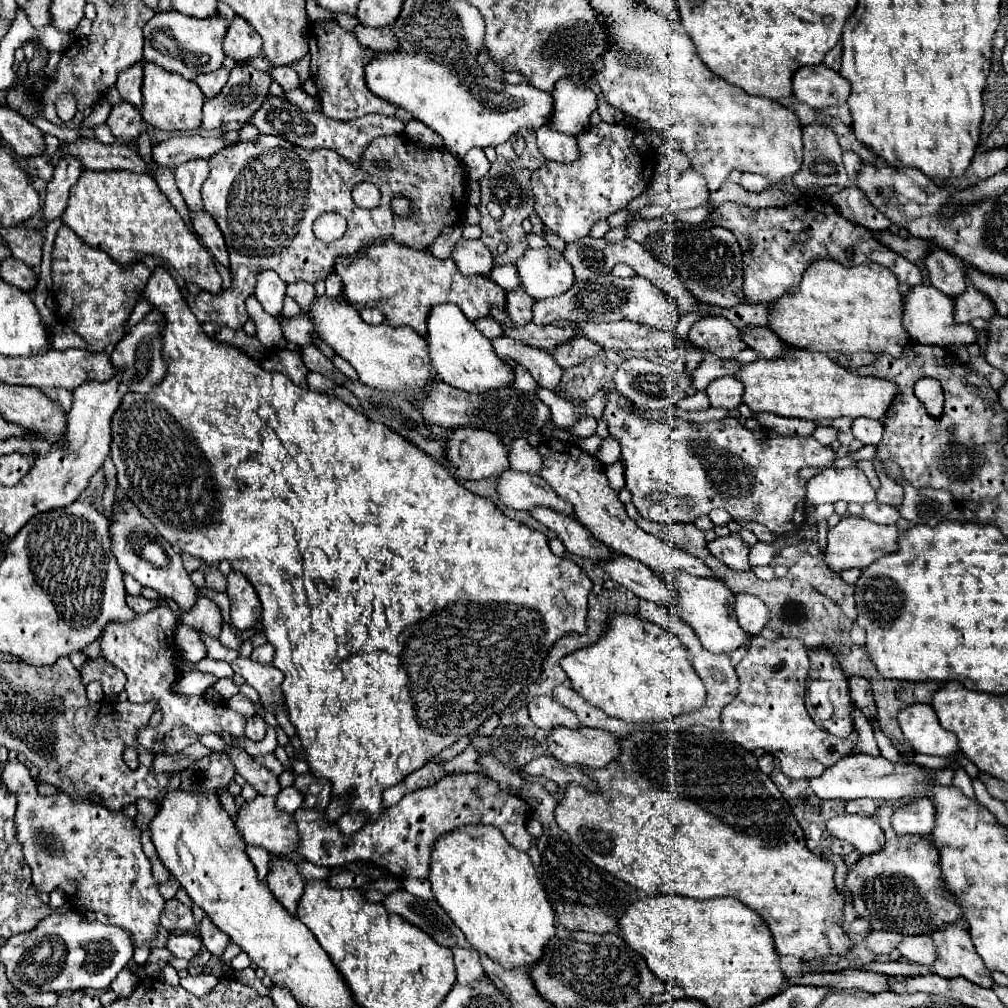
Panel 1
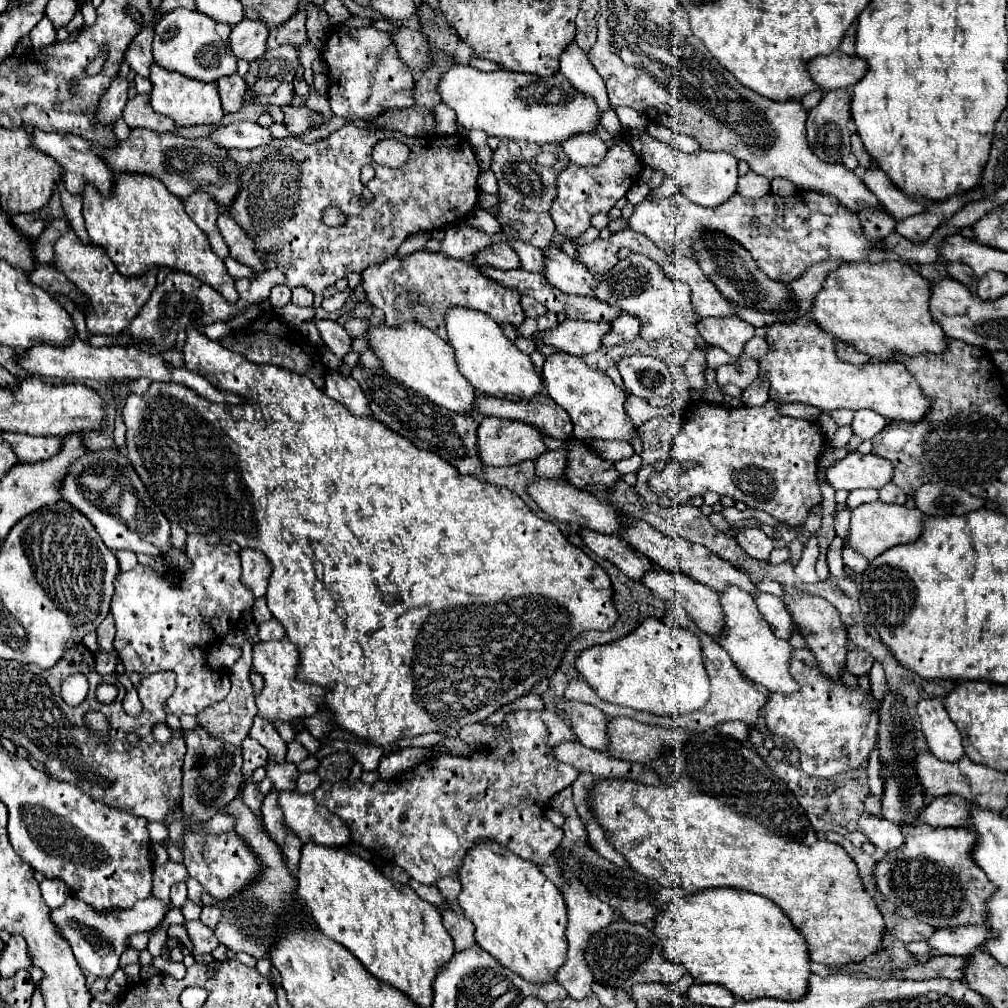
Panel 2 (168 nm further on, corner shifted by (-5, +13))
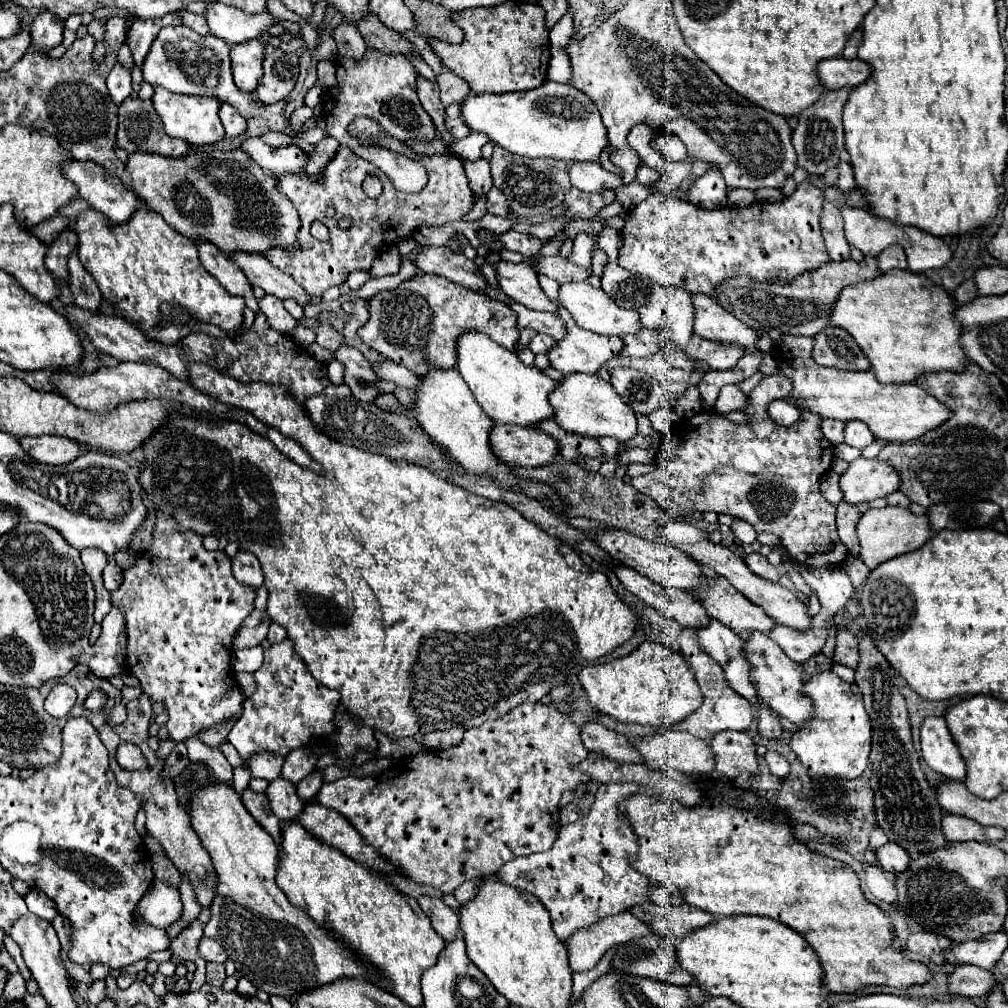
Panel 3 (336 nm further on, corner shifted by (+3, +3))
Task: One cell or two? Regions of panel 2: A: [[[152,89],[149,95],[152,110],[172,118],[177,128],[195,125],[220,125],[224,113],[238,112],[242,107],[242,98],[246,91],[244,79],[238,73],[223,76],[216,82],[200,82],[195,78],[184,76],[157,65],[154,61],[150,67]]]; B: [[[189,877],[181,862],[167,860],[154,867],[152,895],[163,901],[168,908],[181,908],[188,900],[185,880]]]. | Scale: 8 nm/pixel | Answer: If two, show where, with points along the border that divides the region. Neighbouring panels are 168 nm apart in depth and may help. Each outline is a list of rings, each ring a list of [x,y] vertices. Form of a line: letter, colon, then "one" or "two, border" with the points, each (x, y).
A: two, border (216, 82), (217, 95), (224, 112)
B: two, border (184, 882), (178, 881), (169, 890), (170, 906)

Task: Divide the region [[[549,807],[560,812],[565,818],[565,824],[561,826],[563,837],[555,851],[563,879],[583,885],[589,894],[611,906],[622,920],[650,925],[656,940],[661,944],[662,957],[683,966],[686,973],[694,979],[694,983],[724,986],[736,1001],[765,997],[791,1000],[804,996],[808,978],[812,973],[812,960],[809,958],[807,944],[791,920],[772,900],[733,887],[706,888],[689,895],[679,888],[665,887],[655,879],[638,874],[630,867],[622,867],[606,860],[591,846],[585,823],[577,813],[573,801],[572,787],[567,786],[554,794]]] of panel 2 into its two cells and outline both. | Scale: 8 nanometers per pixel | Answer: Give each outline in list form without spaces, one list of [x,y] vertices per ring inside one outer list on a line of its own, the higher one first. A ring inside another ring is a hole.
[[[572,787],[561,790],[550,799],[549,807],[560,812],[565,818],[561,826],[562,840],[555,851],[557,864],[562,871],[563,879],[575,881],[583,885],[589,894],[602,900],[622,920],[643,925],[651,925],[654,916],[658,915],[661,906],[668,905],[686,895],[684,890],[669,888],[659,884],[655,879],[638,874],[630,867],[622,867],[603,858],[595,847],[591,846],[585,823],[577,813],[573,801]]]
[[[713,887],[682,896],[660,908],[650,929],[659,940],[662,957],[685,968],[697,984],[719,984],[733,994],[736,1001],[757,998],[798,999],[807,990],[812,973],[807,944],[783,910],[765,896],[740,888]]]

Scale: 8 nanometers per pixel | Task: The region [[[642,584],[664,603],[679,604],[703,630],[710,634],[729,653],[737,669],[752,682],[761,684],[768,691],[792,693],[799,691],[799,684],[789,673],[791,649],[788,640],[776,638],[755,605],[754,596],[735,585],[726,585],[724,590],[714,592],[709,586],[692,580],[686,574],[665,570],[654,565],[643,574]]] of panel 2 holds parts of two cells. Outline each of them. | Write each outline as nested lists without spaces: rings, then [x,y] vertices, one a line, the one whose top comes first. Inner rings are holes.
[[[657,565],[643,574],[642,584],[650,588],[651,593],[656,598],[663,600],[664,603],[679,604],[683,607],[687,614],[691,616],[693,622],[699,626],[699,629],[703,630],[704,634],[710,634],[713,637],[719,634],[720,627],[722,627],[723,613],[720,611],[718,593],[711,590],[709,586],[692,580],[686,574],[665,570]]]
[[[726,585],[718,592],[722,627],[715,640],[729,653],[737,669],[752,682],[761,684],[768,691],[792,693],[799,691],[799,684],[789,673],[791,649],[788,640],[776,638],[755,605],[754,596],[735,585]]]

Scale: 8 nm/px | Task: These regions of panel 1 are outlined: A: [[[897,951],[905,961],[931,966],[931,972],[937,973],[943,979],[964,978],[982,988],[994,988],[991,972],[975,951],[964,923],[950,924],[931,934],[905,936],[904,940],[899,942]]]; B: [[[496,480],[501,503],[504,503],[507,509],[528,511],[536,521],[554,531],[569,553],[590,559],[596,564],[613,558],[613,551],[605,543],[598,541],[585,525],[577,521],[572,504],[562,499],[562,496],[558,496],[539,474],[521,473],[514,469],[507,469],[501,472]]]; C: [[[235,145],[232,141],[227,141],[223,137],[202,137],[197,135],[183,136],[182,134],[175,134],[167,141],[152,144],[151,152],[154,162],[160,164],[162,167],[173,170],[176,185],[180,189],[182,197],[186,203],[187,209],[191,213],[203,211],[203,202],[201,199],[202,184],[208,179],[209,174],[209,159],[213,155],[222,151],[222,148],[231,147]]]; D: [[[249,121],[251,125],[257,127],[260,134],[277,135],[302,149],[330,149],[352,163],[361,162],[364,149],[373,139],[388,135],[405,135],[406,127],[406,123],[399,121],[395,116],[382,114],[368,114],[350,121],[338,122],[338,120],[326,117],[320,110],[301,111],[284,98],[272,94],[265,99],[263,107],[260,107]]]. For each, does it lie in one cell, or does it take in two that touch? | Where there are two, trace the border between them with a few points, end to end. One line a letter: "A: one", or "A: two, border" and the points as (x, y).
A: two, border (931, 934), (931, 939), (937, 953), (931, 966)
B: two, border (528, 511), (535, 506), (545, 506), (574, 518)
C: two, border (208, 160), (205, 158), (191, 158), (179, 163), (172, 169)
D: one

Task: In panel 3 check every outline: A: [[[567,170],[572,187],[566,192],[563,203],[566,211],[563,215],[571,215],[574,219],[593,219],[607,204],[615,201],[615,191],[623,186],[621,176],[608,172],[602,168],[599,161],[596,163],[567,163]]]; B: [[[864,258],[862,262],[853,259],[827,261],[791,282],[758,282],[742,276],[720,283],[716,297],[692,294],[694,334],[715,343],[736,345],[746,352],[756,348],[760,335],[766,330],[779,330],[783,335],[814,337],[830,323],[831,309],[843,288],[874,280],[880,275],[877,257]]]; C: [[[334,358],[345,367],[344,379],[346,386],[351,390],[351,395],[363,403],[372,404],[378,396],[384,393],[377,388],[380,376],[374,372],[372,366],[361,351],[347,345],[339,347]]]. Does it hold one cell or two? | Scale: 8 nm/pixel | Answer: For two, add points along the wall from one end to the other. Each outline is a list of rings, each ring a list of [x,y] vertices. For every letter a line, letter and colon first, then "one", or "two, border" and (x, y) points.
A: two, border (572, 187), (574, 186), (583, 191), (614, 191)
B: two, border (716, 297), (716, 300), (723, 308), (760, 334)
C: one

